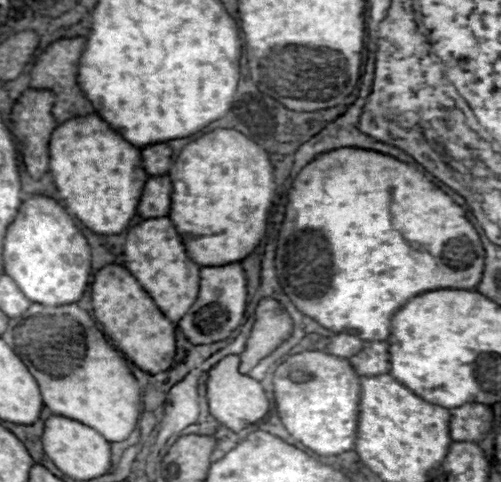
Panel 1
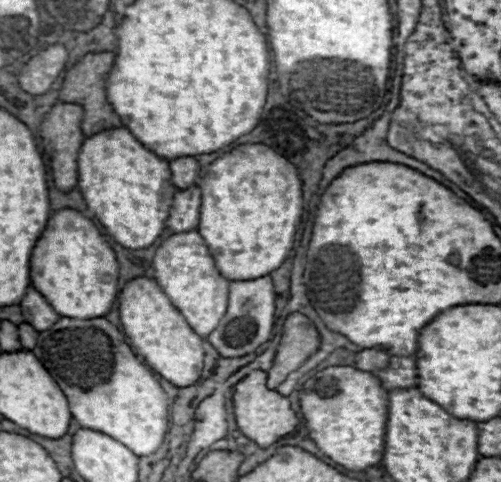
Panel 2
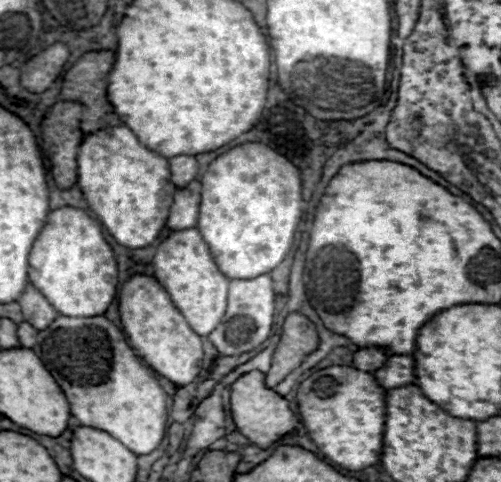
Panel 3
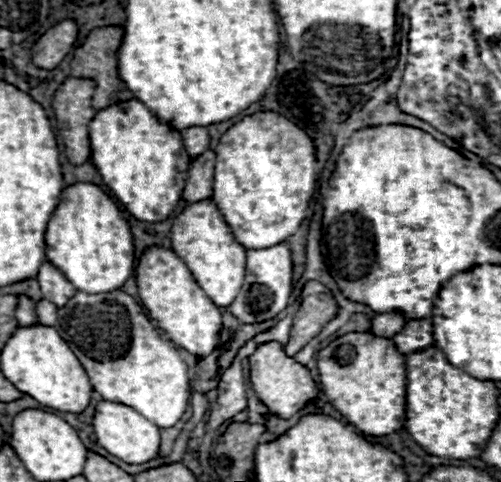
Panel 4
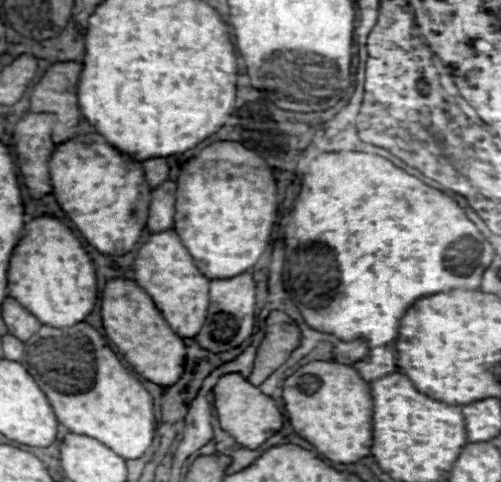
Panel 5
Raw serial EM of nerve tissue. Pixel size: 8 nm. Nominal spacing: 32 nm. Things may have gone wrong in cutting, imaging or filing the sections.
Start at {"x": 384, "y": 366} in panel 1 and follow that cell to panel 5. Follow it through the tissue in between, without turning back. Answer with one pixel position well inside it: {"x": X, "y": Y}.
{"x": 383, "y": 360}

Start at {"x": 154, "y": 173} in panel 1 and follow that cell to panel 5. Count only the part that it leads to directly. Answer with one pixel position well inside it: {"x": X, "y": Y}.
{"x": 157, "y": 170}

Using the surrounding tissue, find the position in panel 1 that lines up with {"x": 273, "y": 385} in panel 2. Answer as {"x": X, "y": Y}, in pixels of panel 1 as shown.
{"x": 244, "y": 370}

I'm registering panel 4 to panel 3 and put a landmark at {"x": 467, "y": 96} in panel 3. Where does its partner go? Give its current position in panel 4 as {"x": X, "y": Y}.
{"x": 477, "y": 58}

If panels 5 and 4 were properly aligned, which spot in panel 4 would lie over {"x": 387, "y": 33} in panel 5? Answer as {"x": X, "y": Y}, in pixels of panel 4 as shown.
{"x": 429, "y": 6}

